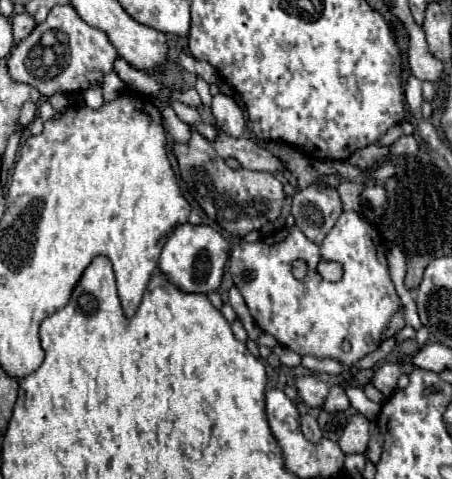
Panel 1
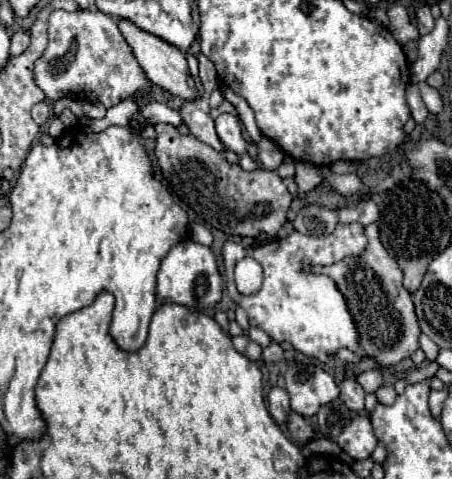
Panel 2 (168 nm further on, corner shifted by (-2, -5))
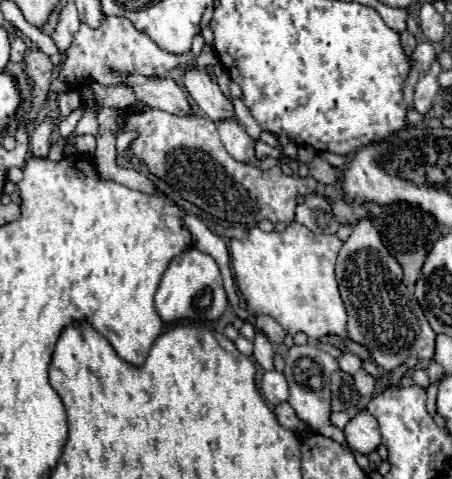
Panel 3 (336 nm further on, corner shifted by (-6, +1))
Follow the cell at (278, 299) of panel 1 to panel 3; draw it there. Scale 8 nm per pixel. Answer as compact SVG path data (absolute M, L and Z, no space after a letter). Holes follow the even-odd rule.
M292 221L282 233L248 229L248 239L230 239L234 279L254 315L270 315L288 335L306 333L308 339L338 335L346 339L346 309L334 279L334 261L342 249L338 235L316 235Z

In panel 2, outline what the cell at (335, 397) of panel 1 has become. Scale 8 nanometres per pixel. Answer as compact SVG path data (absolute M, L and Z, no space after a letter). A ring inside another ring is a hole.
M344 379L340 383L340 397L346 403L348 409L352 411L362 411L364 409L364 389L356 379Z

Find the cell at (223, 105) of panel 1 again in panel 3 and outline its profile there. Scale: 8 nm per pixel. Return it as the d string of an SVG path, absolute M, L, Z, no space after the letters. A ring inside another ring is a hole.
M222 119L216 123L216 129L220 133L220 139L226 147L226 151L236 159L236 161L248 161L254 157L254 139L246 133L244 125L236 119Z

